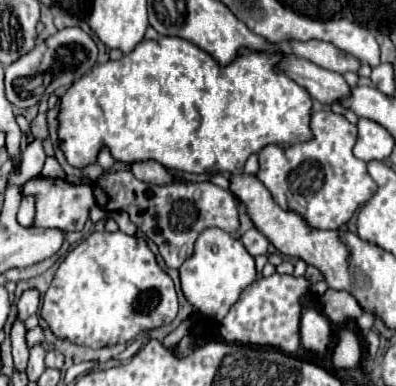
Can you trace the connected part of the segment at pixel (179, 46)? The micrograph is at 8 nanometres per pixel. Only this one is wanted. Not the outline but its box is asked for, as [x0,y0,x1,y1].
[59,36,313,174]

